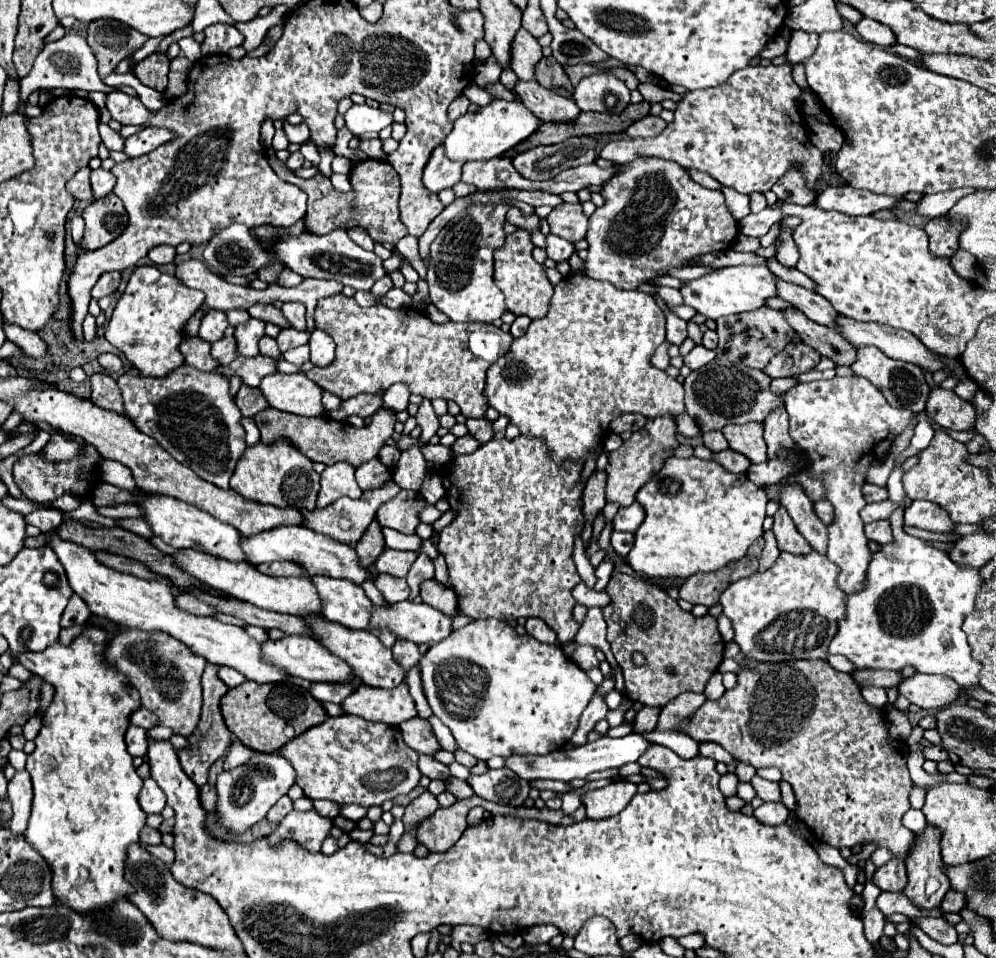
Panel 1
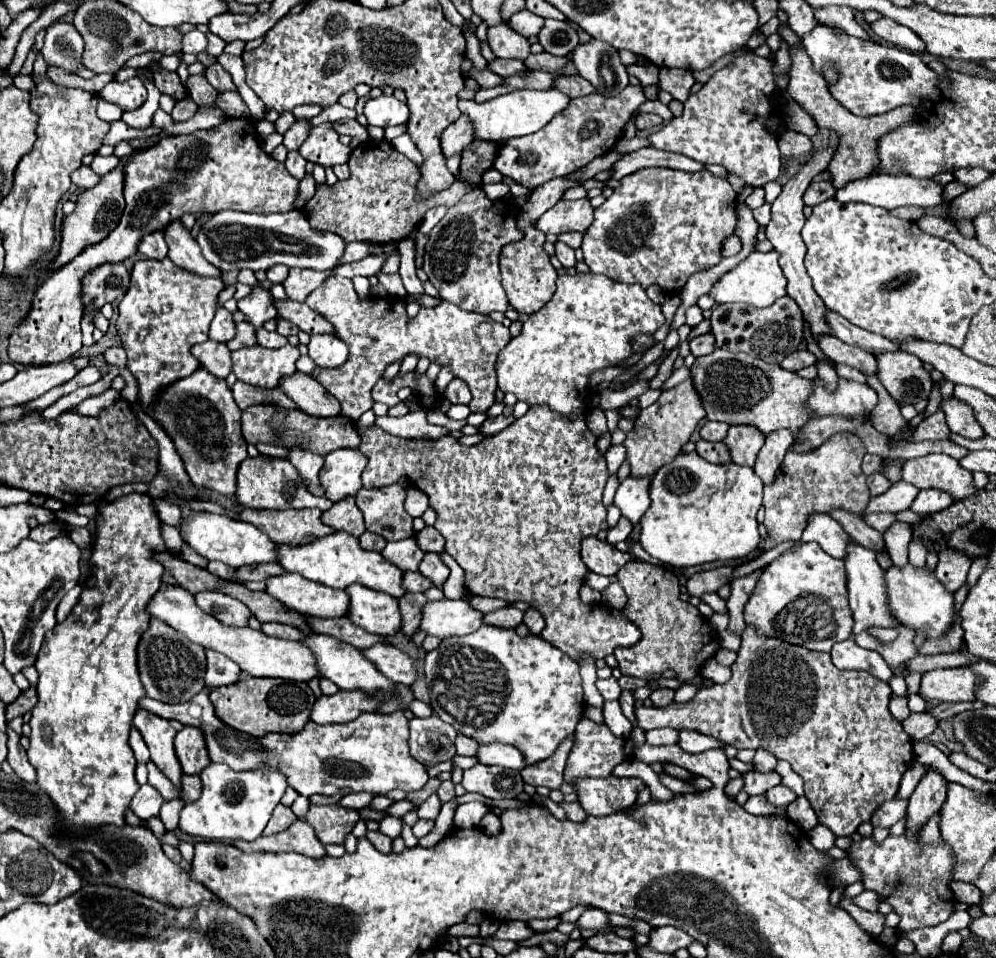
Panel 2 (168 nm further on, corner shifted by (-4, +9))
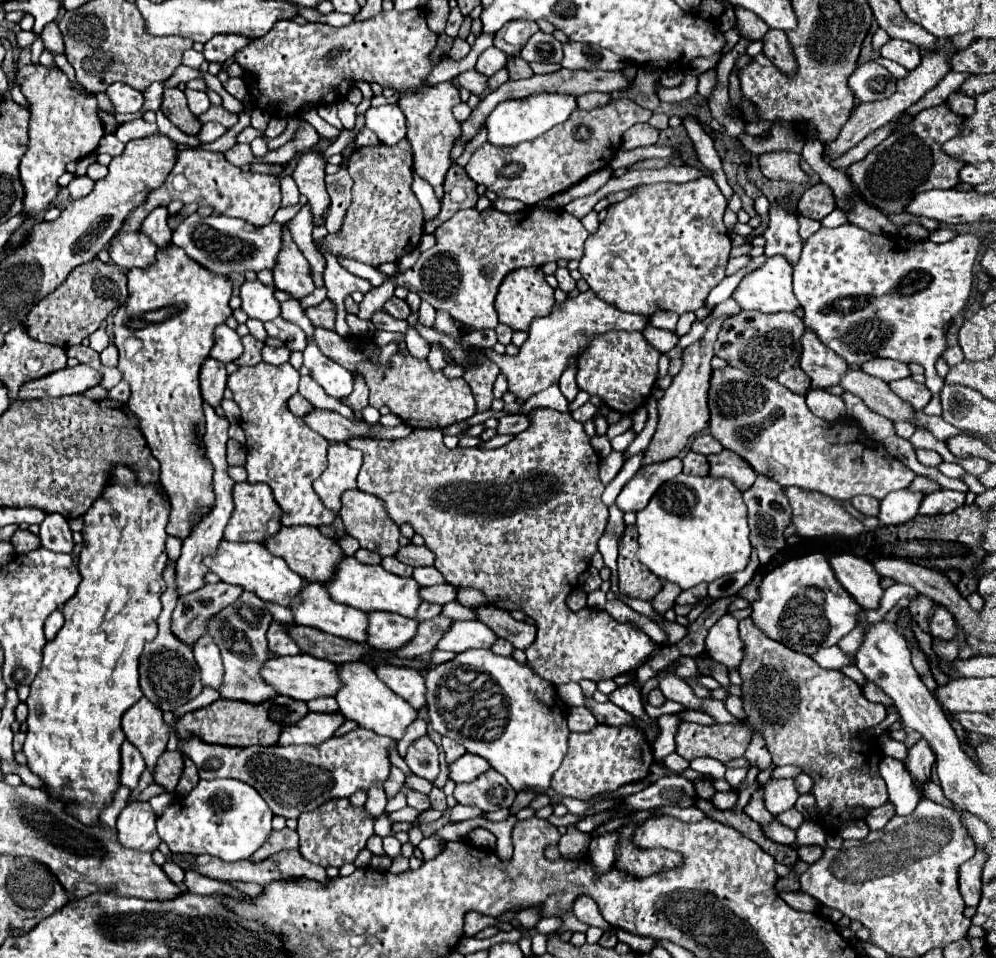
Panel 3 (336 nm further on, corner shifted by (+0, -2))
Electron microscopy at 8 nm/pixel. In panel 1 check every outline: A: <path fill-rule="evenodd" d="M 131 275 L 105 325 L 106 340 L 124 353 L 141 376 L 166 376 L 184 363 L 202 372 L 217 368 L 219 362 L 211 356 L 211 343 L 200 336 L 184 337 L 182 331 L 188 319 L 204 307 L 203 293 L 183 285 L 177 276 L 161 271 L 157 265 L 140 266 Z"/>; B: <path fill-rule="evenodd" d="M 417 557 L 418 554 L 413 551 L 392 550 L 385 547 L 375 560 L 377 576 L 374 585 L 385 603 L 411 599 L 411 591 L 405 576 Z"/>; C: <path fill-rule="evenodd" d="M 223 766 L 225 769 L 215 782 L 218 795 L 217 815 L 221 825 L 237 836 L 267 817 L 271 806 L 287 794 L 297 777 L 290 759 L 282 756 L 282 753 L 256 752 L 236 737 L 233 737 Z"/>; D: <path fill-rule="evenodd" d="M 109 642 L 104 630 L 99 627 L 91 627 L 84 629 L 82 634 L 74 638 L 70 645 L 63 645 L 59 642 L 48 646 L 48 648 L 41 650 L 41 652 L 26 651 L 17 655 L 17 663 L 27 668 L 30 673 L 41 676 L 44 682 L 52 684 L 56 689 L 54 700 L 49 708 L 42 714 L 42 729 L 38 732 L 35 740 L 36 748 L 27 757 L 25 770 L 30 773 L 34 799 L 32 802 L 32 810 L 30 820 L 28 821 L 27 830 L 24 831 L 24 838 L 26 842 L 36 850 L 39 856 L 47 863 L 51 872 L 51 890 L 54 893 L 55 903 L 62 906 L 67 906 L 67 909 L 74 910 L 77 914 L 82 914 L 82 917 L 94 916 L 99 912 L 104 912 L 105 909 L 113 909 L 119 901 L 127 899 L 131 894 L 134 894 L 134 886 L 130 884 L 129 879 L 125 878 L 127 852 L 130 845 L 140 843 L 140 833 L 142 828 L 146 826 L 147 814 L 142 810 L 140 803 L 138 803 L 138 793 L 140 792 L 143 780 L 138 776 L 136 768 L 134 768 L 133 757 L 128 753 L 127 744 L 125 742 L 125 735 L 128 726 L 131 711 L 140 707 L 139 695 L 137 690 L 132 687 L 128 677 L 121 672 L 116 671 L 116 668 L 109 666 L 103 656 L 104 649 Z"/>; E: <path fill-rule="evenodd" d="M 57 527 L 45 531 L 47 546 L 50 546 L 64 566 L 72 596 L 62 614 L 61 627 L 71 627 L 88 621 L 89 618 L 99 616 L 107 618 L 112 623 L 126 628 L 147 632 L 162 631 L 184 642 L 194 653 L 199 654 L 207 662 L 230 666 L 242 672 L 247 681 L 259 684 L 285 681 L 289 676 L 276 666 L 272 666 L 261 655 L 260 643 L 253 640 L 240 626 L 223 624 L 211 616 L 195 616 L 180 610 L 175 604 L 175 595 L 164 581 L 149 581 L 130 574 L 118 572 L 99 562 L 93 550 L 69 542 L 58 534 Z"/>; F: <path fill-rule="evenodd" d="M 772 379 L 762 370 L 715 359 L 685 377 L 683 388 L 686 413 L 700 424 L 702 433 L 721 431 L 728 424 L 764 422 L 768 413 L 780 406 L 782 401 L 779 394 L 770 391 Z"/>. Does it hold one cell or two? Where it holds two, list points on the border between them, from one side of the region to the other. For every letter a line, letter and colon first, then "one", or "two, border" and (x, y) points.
A: two, border (183, 336), (179, 341), (178, 348), (185, 362)
B: two, border (377, 573), (385, 572), (404, 577)
C: two, border (255, 751), (241, 765), (237, 765), (232, 769), (224, 769)
D: one
E: two, border (73, 593), (85, 603), (93, 614)
F: one

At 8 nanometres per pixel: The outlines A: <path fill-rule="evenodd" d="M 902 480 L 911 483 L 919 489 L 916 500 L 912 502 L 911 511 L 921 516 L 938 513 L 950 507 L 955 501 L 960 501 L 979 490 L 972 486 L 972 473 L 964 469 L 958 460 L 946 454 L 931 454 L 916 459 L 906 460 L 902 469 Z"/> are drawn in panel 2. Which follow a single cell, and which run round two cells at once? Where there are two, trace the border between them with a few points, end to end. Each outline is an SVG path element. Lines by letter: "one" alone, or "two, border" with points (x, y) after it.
A: two, border (919, 490), (930, 487), (938, 488), (946, 491), (954, 501)

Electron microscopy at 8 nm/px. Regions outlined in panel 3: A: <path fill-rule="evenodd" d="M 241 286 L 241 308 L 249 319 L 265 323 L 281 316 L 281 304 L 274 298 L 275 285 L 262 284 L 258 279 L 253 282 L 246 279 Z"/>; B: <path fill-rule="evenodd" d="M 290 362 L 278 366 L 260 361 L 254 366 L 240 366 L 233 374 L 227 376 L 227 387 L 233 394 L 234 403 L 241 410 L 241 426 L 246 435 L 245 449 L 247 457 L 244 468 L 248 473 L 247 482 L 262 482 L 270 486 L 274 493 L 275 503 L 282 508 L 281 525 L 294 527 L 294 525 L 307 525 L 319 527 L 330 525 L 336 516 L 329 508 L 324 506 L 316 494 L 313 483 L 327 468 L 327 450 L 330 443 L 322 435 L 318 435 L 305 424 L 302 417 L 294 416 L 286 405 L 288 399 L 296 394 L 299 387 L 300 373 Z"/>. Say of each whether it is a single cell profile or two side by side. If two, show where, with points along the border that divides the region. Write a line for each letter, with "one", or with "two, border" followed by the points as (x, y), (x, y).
A: one
B: one

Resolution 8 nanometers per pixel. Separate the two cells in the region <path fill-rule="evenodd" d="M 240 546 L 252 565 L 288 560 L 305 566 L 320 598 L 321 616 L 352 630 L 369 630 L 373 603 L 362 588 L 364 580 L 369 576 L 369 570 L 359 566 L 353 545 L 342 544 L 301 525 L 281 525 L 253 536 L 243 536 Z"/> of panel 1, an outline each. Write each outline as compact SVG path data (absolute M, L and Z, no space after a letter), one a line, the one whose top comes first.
M281 525L263 530L253 536L243 536L240 546L247 561L252 565L272 563L275 561L294 561L306 567L309 577L325 575L331 578L342 578L362 585L369 576L369 570L359 566L358 555L353 545L342 544L329 536L314 532L301 525Z
M325 575L311 576L310 581L320 598L321 616L352 630L369 630L373 603L362 585Z

